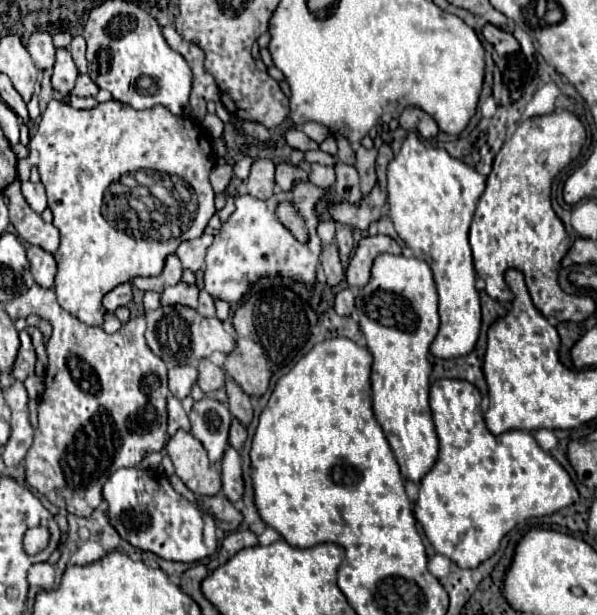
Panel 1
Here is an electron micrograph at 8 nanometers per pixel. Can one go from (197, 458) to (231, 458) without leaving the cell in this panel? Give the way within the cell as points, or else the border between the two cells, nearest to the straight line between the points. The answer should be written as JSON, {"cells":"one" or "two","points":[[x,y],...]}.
{"cells":"two","points":[[219,464],[220,479],[222,482],[221,492]]}

